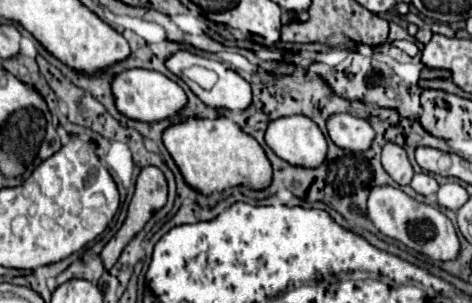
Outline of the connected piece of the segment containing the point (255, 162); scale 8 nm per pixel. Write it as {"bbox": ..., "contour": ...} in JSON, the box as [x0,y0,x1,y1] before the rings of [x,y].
{"bbox":[162,116,272,194],"contour":[[[188,116],[184,122],[168,126],[162,134],[162,142],[178,164],[186,182],[204,194],[220,192],[236,184],[260,190],[266,188],[272,180],[272,166],[262,146],[230,118],[218,116],[210,120]]]}

